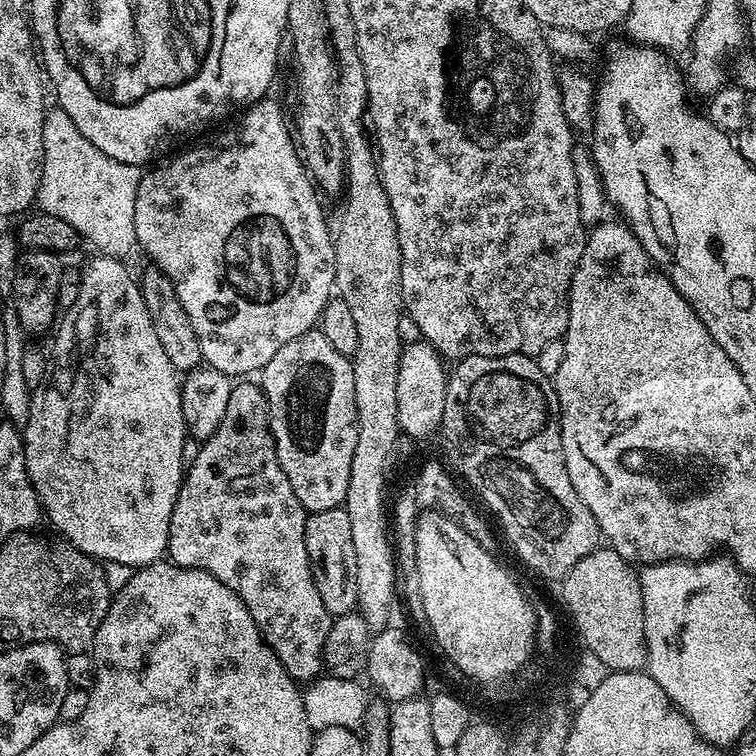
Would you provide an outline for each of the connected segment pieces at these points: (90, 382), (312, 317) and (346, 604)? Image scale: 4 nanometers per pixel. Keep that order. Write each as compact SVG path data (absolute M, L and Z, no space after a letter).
M96 254L93 257L88 265L83 265L78 299L74 301L74 306L70 306L63 313L55 329L57 332L56 341L52 344L52 373L49 374L48 381L32 393L30 414L27 422L22 426L26 470L47 519L48 516L52 519L53 526L64 535L61 537L67 543L101 562L107 562L109 565L110 563L129 564L129 569L135 570L143 568L145 564L157 563L168 550L170 518L186 471L184 441L189 439L188 427L182 414L182 394L180 393L182 380L176 368L170 366L170 358L166 358L166 350L162 350L158 334L154 331L152 315L150 310L146 310L144 296L140 293L137 277L128 273L128 268L124 265L127 263L114 256Z
M265 98L249 103L239 113L240 117L229 128L224 128L209 144L200 144L197 148L188 148L177 156L169 158L165 164L157 163L157 168L149 167L138 182L138 198L134 198L134 230L139 251L149 256L151 263L163 270L166 278L174 286L178 294L178 302L182 302L182 310L190 318L190 326L194 326L194 334L198 334L198 346L202 346L203 363L207 367L222 370L227 376L244 378L247 372L259 373L286 342L294 342L302 334L313 331L320 323L322 310L333 299L336 283L334 282L334 258L336 246L334 232L324 221L324 208L320 205L321 197L318 189L304 166L294 139L290 120L284 117L284 112L272 101Z
M344 507L331 508L321 512L313 512L306 522L306 554L312 563L312 577L316 579L318 594L322 594L322 602L326 610L335 618L345 616L348 612L356 612L358 605L358 558L354 554L354 538L350 535L350 514Z

